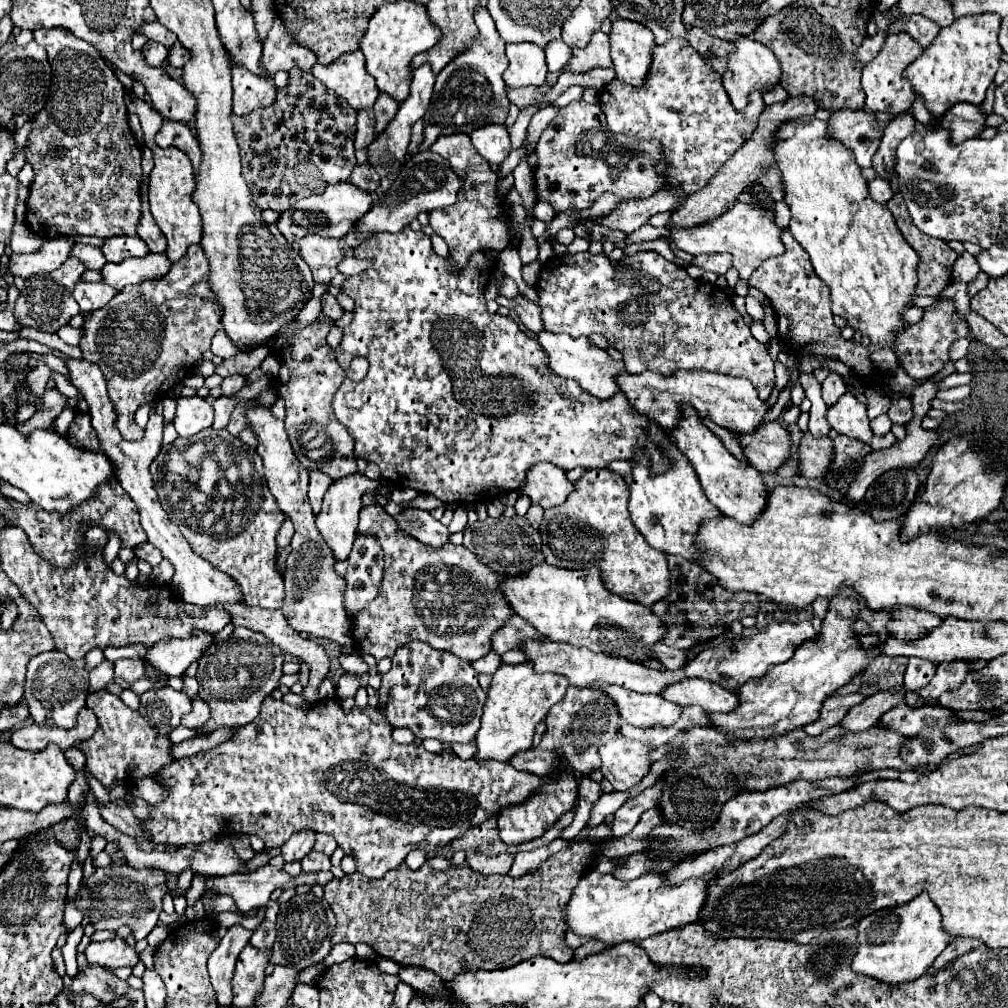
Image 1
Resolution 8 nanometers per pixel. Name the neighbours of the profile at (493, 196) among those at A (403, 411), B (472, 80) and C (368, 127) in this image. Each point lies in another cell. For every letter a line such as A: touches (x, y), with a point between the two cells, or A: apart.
A: touches (465, 264)
B: touches (447, 134)
C: apart

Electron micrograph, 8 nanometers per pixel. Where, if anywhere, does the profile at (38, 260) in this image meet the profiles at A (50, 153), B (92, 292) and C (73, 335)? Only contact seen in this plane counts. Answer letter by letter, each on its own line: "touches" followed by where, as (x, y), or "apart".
A: touches (57, 236)
B: apart
C: apart

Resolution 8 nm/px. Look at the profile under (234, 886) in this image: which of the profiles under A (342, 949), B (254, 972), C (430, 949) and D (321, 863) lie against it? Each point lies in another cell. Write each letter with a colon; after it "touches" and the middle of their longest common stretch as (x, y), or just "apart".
A: apart
B: apart
C: touches (328, 881)
D: touches (316, 872)

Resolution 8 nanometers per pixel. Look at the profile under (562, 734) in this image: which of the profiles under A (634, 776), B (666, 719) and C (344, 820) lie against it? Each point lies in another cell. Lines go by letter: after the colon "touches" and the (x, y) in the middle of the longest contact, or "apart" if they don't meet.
A: touches (600, 747)
B: touches (612, 700)
C: touches (528, 771)

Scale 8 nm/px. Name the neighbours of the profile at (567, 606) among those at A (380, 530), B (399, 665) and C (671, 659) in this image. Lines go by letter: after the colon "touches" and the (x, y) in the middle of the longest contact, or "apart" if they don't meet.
A: touches (506, 598)
B: apart
C: touches (652, 646)

